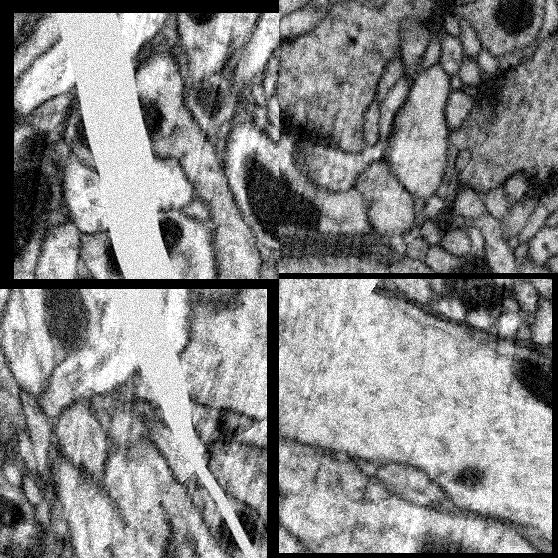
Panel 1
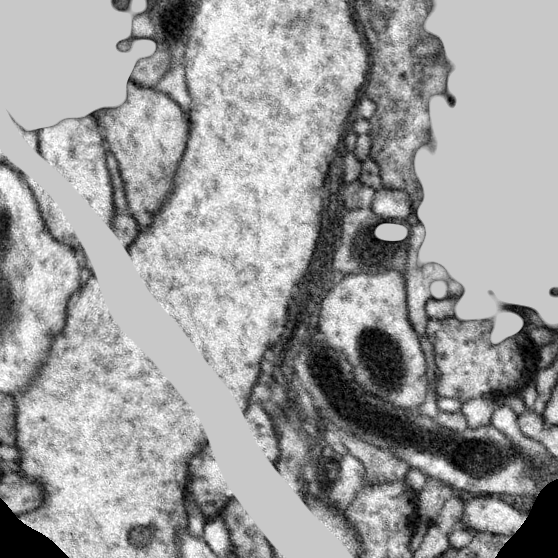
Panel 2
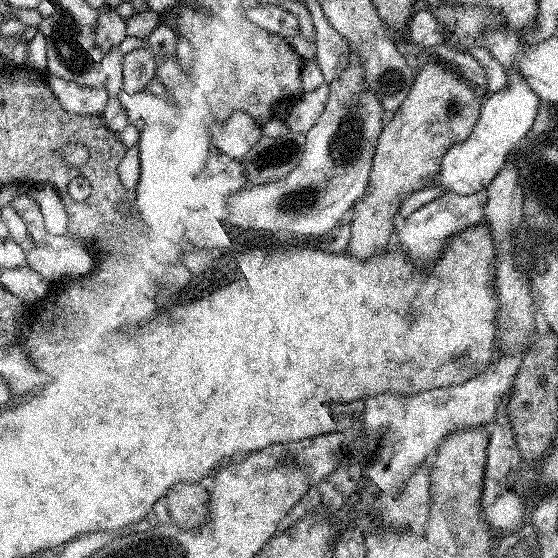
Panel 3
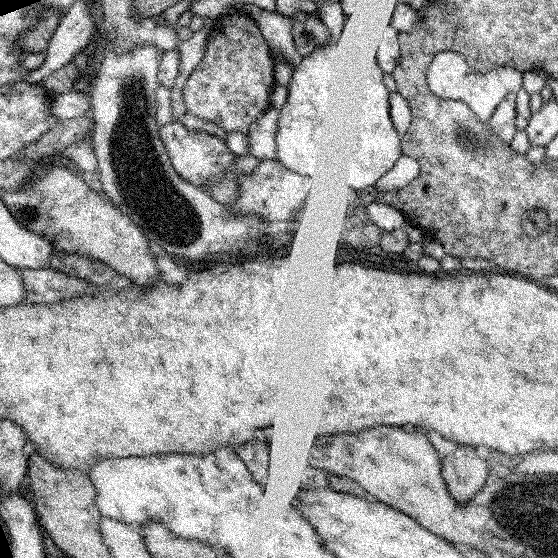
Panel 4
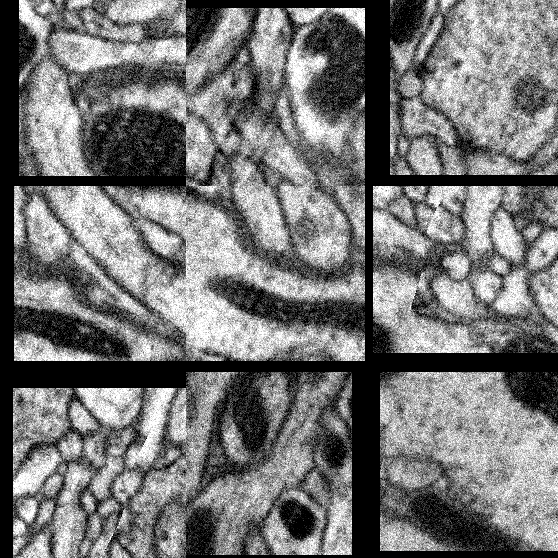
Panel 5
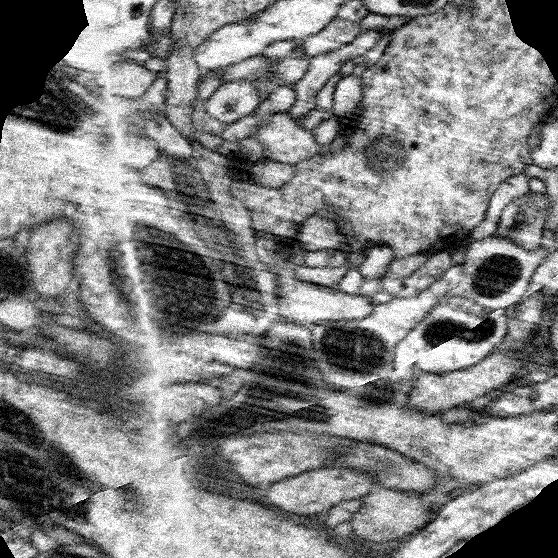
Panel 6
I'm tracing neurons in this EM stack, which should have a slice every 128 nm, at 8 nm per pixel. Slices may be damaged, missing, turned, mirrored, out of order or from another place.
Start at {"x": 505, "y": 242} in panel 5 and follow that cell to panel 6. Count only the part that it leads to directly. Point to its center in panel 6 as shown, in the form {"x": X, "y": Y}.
{"x": 309, "y": 13}

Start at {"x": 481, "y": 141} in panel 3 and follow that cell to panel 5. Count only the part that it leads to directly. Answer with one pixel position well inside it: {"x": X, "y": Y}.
{"x": 293, "y": 530}

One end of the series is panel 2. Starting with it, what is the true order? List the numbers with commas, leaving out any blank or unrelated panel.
2, 4, 3, 1, 5, 6

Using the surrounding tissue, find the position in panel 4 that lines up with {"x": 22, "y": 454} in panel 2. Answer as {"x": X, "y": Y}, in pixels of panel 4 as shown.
{"x": 34, "y": 460}

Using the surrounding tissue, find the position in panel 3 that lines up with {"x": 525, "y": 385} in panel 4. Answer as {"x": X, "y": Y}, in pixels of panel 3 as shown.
{"x": 107, "y": 456}

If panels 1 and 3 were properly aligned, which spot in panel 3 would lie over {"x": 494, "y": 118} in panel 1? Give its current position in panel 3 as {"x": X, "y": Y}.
{"x": 96, "y": 163}

